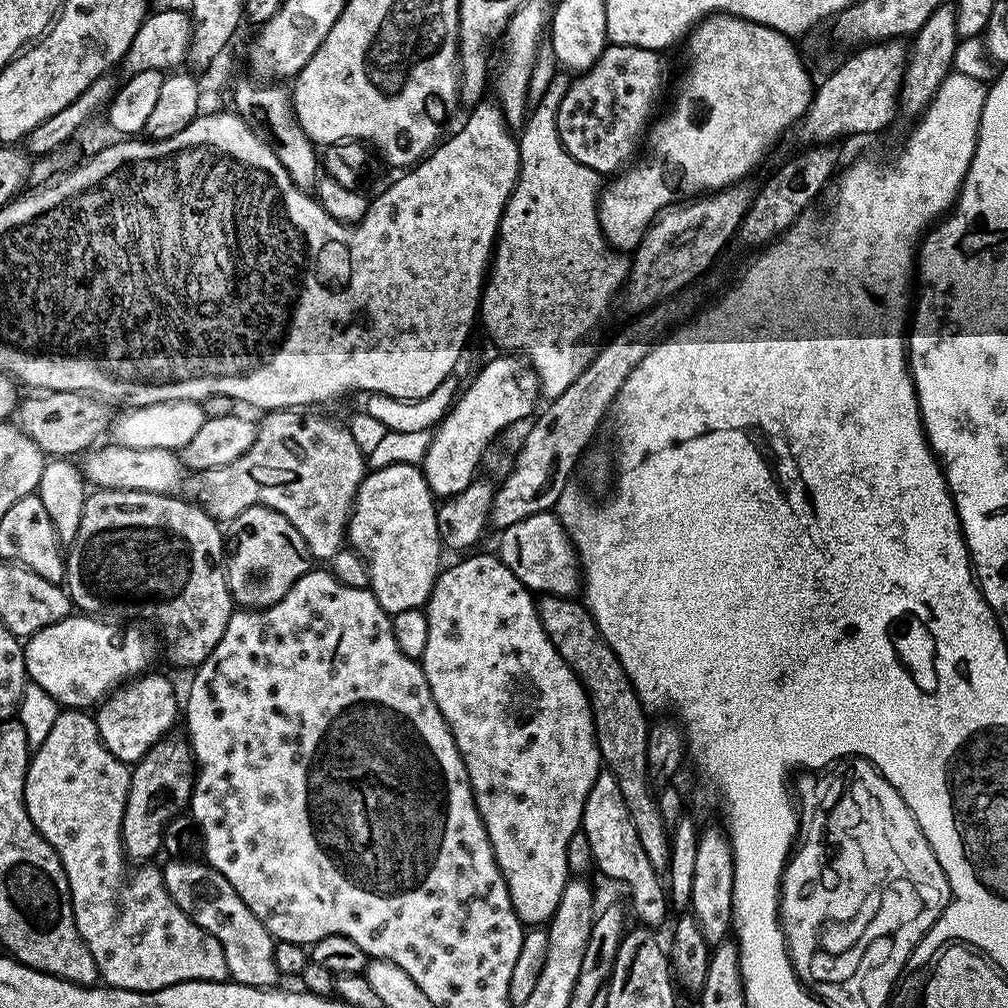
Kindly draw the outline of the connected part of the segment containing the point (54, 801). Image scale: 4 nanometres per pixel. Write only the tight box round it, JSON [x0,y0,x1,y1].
[24,710,229,992]

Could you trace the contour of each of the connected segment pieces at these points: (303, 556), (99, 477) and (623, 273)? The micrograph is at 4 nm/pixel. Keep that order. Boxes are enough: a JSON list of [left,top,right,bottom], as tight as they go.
[[222,508,313,608],[82,442,186,494],[478,68,631,401]]

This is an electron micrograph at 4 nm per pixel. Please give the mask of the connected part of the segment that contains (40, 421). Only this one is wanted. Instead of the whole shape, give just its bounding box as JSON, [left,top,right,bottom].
[14,392,114,458]

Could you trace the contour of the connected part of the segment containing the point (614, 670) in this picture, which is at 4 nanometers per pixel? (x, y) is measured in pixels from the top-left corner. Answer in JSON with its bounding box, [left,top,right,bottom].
[536,595,671,873]

